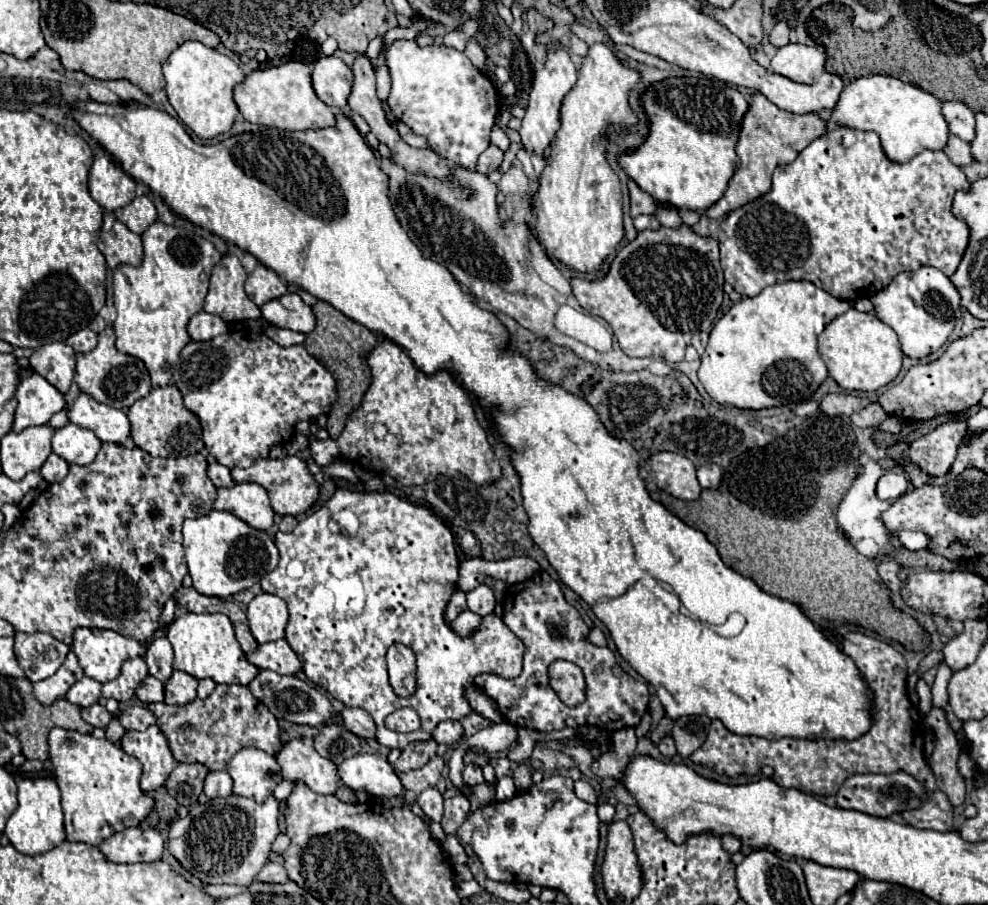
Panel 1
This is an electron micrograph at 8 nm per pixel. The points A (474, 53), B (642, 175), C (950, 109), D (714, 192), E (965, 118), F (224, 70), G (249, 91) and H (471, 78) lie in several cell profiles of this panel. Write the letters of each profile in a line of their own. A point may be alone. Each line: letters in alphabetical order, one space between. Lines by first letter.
A
B D
C E
F
G
H

